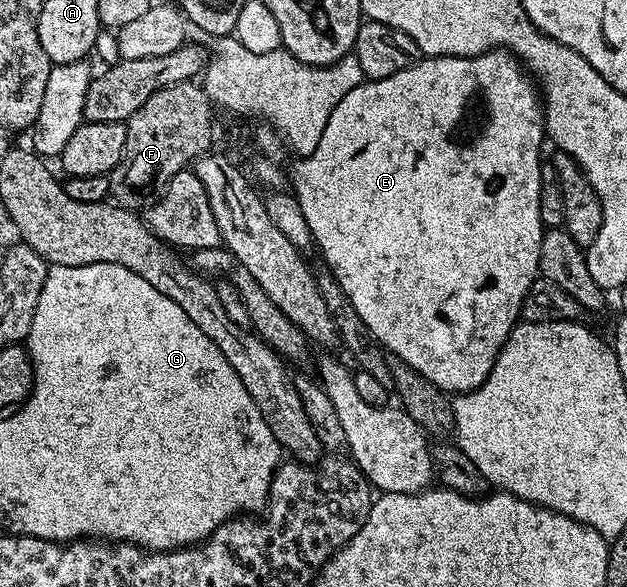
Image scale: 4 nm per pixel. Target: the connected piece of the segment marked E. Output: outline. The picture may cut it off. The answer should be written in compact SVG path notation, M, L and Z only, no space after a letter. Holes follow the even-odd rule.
M505 50L485 52L479 56L468 56L468 76L472 76L472 90L480 90L484 100L490 106L490 124L486 138L482 144L466 154L446 158L442 156L440 146L440 80L444 86L444 56L431 56L411 63L409 68L400 70L388 78L366 80L348 90L344 98L332 110L332 118L328 118L328 126L324 126L324 134L320 134L320 143L312 154L301 157L294 168L294 187L292 193L303 210L308 222L308 230L312 230L312 238L317 251L322 251L326 259L325 267L336 278L336 282L348 294L352 306L356 306L356 314L364 318L364 326L387 353L412 366L428 382L442 389L447 394L471 392L480 387L484 378L492 374L492 366L500 354L503 342L514 325L519 323L524 294L528 294L528 286L539 279L538 263L540 262L540 242L543 226L540 222L540 190L542 189L542 143L544 144L544 128L534 128L534 136L530 136L530 108L526 108L526 100L530 100L530 92L522 92L522 80L514 80L514 84L502 84L502 80L490 80L494 72L518 72L523 68L517 56ZM518 108L526 108L526 116L518 112Z

